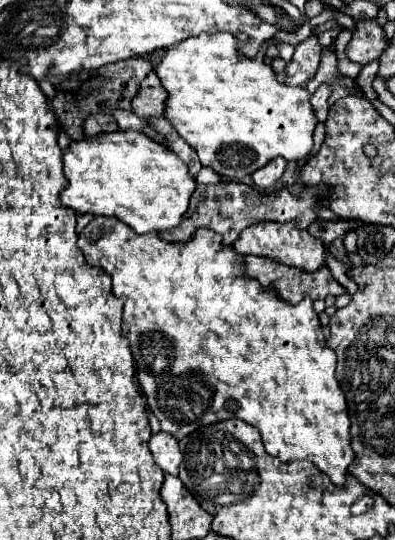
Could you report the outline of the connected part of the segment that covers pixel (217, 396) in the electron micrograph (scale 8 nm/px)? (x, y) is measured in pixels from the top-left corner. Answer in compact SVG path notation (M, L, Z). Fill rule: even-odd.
M93 217L81 231L77 245L89 265L101 267L113 279L113 293L127 297L123 335L133 349L147 403L161 421L163 431L183 439L197 427L237 417L261 433L269 455L283 461L307 459L327 473L333 485L345 485L345 475L355 459L349 435L351 421L335 377L335 353L325 345L321 323L309 297L297 307L289 307L285 301L273 299L269 291L261 291L253 279L241 275L241 255L233 249L225 251L221 235L213 235L213 231L197 231L189 243L173 245L161 241L155 231L137 235L119 219Z

